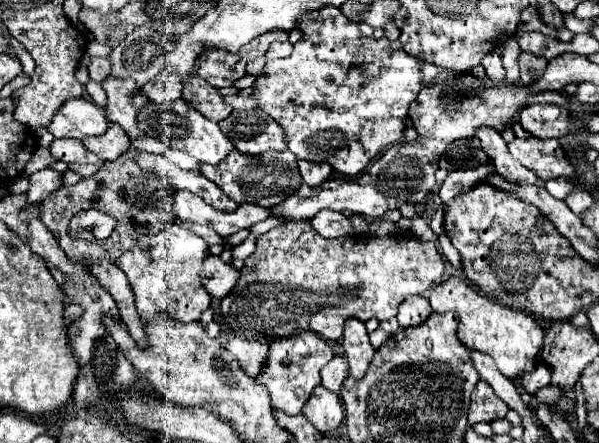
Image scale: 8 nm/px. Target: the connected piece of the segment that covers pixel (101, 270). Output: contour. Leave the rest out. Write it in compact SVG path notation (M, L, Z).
M101 261L101 263L93 263L91 273L95 273L95 277L99 279L99 283L111 293L111 297L115 299L117 307L119 307L119 315L123 319L123 323L127 325L127 329L131 331L133 337L145 337L143 333L143 323L139 319L139 313L133 305L133 291L129 287L127 275L109 261Z

